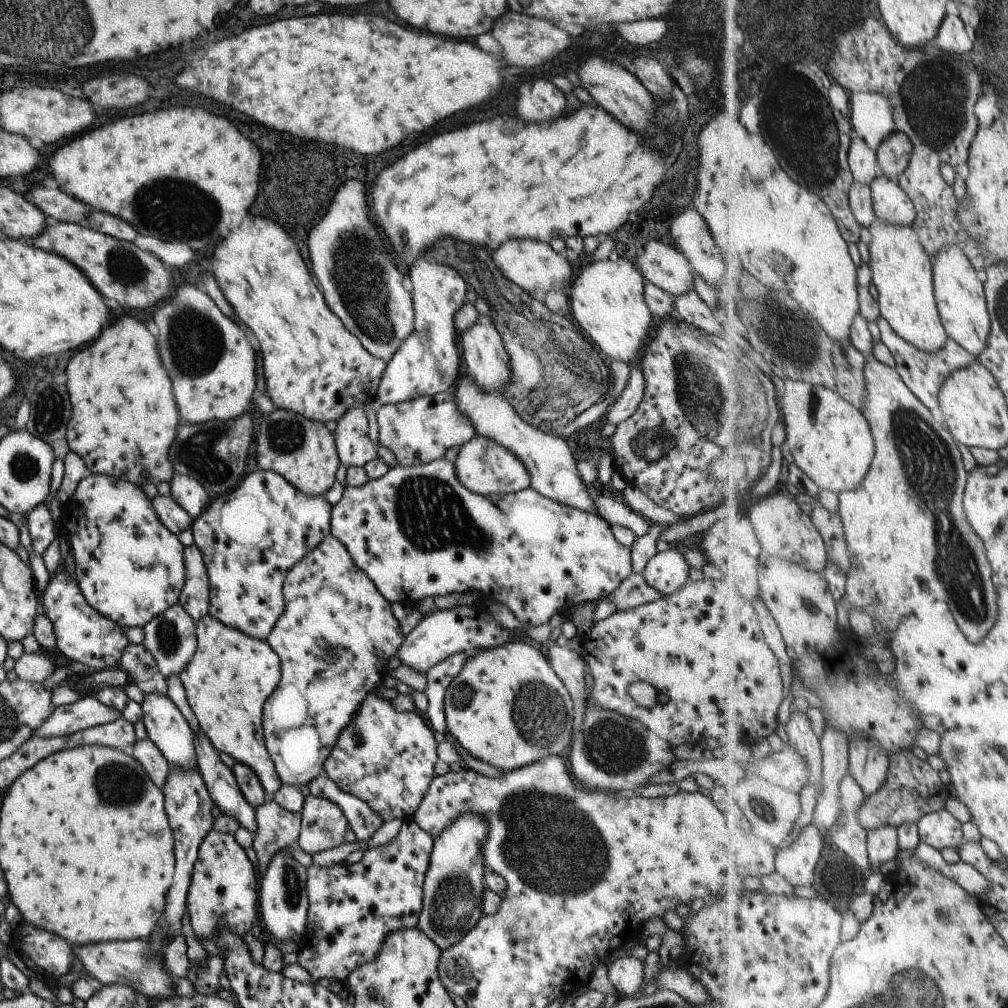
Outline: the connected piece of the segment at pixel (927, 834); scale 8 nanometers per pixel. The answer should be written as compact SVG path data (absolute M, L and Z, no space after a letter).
M947 809L926 814L918 822L920 840L940 850L941 848L959 848L963 843L963 823Z

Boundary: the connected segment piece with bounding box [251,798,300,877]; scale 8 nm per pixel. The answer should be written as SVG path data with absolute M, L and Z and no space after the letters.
M267 799L254 808L256 829L253 832L252 849L256 854L255 872L261 877L270 857L281 849L296 846L300 831L300 815L281 808Z

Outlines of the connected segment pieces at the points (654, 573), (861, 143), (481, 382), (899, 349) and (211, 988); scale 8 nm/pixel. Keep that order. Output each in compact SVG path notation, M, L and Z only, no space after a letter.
M673 545L649 558L641 575L651 588L663 596L675 592L693 577L684 556Z
M855 137L850 144L848 161L855 180L870 186L877 177L877 164L880 164L878 151L862 138Z
M478 314L470 328L466 328L459 335L461 335L461 356L463 357L462 370L474 380L474 385L477 385L478 389L486 393L501 393L501 388L508 383L510 375L509 360L501 337L491 319Z
M883 315L878 318L877 326L880 330L881 340L889 347L896 358L897 372L902 376L905 384L917 395L917 398L920 398L931 410L940 406L939 394L940 390L943 389L944 382L953 373L972 365L977 360L974 354L971 354L954 338L949 337L948 344L940 351L930 353L905 340Z
M208 954L205 960L198 964L188 961L186 978L191 982L195 993L205 996L213 996L219 988L219 976L223 971L223 960L219 955Z

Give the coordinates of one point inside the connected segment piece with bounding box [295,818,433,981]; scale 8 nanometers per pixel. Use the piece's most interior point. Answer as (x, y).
(352, 907)

